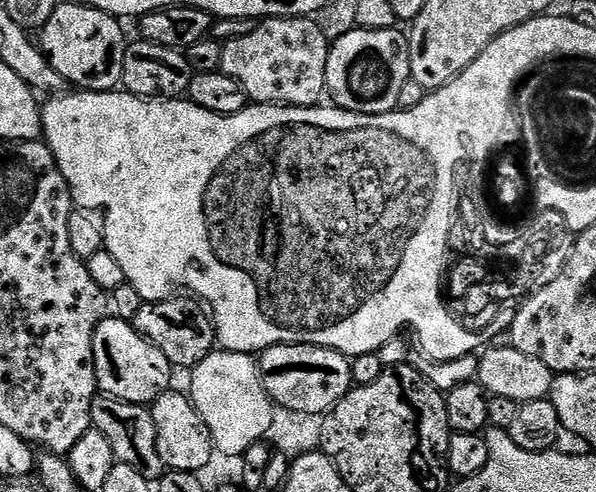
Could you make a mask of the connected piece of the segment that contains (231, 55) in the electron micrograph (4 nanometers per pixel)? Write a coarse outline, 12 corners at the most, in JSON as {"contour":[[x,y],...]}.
{"contour":[[315,17],[265,18],[219,73],[261,106],[315,106],[330,43]]}

